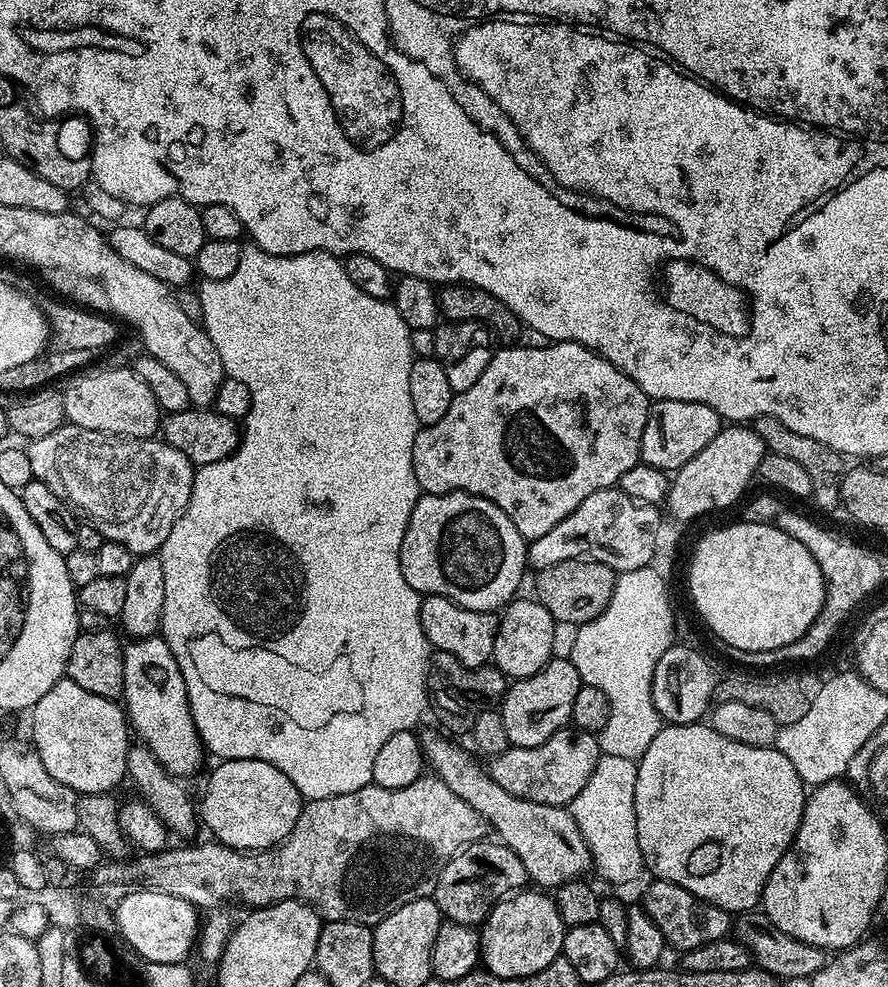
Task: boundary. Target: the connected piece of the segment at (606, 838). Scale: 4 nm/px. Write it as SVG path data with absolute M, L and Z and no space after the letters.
M601 755L594 774L590 774L590 782L586 782L586 786L582 786L578 798L574 798L570 805L574 822L578 822L578 830L582 830L582 838L586 838L586 846L592 855L595 871L600 871L601 878L609 880L612 884L628 884L631 880L638 879L640 872L645 871L644 859L638 850L638 830L634 814L636 765L637 761L630 758Z

